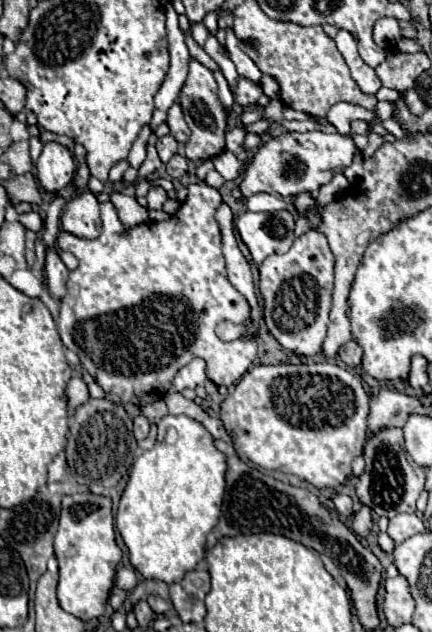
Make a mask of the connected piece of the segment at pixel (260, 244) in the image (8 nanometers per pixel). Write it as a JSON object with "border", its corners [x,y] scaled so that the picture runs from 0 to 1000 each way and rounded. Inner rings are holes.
{"border":[[[569,334],[546,347],[546,362],[583,400],[588,416],[606,416],[630,400],[662,400],[681,381],[681,337]]]}

